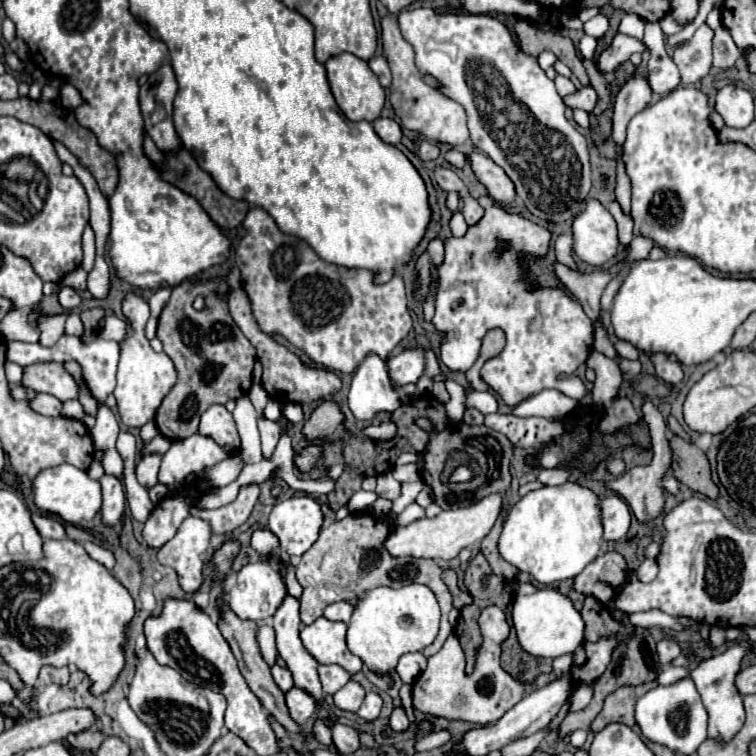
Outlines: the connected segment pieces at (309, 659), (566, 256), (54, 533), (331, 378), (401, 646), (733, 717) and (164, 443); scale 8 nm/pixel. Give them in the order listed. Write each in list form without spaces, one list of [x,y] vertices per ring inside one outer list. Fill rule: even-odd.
[[[287,594],[273,614],[273,628],[277,634],[277,652],[285,660],[293,674],[295,686],[309,690],[317,700],[321,700],[321,682],[317,674],[317,660],[303,648],[299,640],[299,600]]]
[[[561,234],[557,240],[555,240],[555,254],[557,254],[557,260],[571,268],[571,270],[577,270],[577,264],[573,260],[573,238],[571,234]]]
[[[33,512],[33,522],[35,522],[37,530],[41,530],[43,538],[53,538],[53,540],[67,538],[65,526],[57,518],[51,518],[51,516],[41,514],[41,512]]]
[[[235,288],[231,294],[229,294],[229,310],[231,310],[231,316],[235,320],[235,324],[241,328],[241,332],[249,338],[249,342],[255,346],[257,350],[257,358],[261,360],[263,364],[263,378],[261,378],[261,384],[263,388],[269,392],[269,396],[277,402],[299,402],[299,404],[305,404],[305,402],[313,402],[313,400],[319,400],[319,398],[327,398],[331,394],[335,394],[339,388],[341,388],[341,380],[335,372],[327,370],[327,368],[319,368],[319,366],[305,366],[301,362],[301,358],[289,350],[287,346],[279,344],[277,340],[273,340],[269,334],[265,334],[255,316],[253,316],[253,310],[251,310],[251,302],[249,302],[249,296],[243,288]]]
[[[407,584],[403,588],[385,588],[379,586],[375,590],[371,590],[369,594],[365,594],[353,612],[353,618],[349,620],[349,630],[347,630],[347,638],[349,638],[349,650],[359,656],[363,660],[363,664],[369,668],[369,672],[373,674],[389,674],[395,670],[399,658],[407,652],[421,652],[423,648],[427,648],[439,634],[439,602],[435,598],[435,594],[429,590],[429,586],[425,584]]]
[[[731,644],[721,654],[715,654],[711,658],[699,658],[697,664],[691,668],[691,678],[709,712],[709,738],[715,738],[719,742],[727,742],[729,738],[733,738],[733,734],[737,734],[737,730],[741,730],[745,721],[743,696],[739,694],[739,690],[735,686],[735,676],[741,670],[743,656],[745,656],[745,648]]]
[[[157,436],[157,438],[153,438],[147,446],[143,446],[141,452],[159,452],[159,454],[165,454],[165,452],[169,450],[169,446],[171,446],[171,440],[169,440],[169,438]]]

